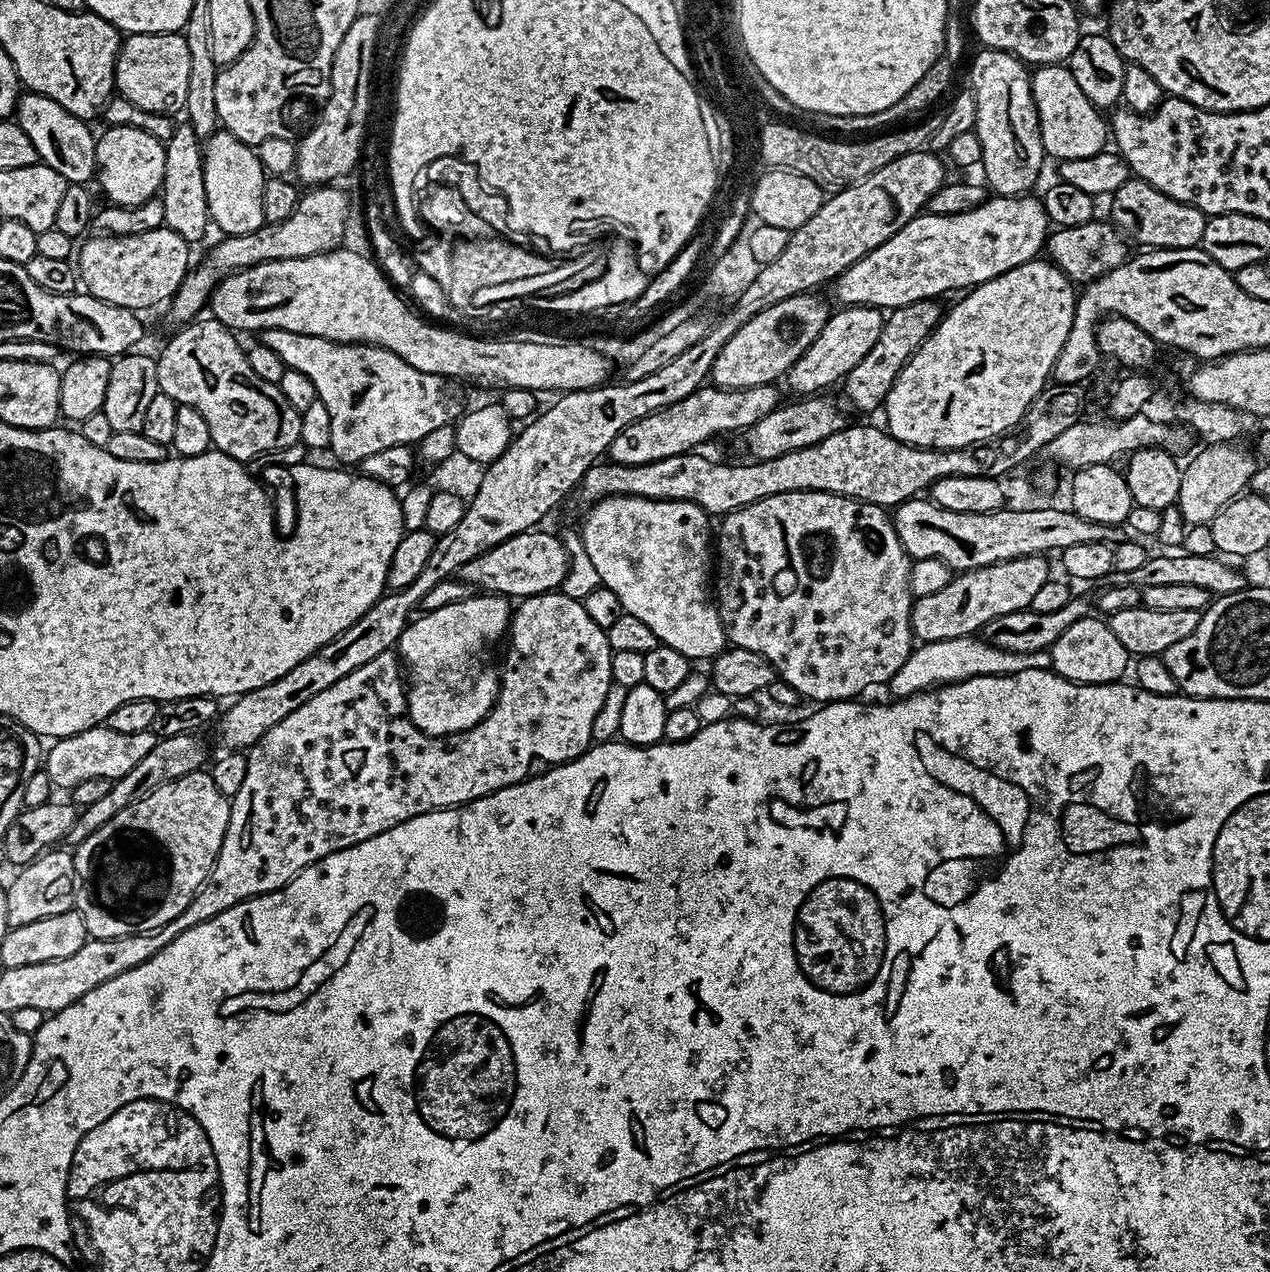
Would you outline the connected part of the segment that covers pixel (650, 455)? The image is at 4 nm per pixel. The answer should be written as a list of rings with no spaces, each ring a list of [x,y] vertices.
[[[775,383],[762,386],[750,386],[749,388],[717,388],[715,386],[701,386],[694,394],[682,398],[682,402],[674,402],[630,426],[626,426],[614,438],[612,445],[608,447],[607,455],[613,464],[645,464],[646,462],[658,462],[662,458],[670,458],[674,454],[682,454],[699,449],[699,444],[707,442],[711,436],[720,436],[723,432],[743,433],[745,428],[754,426],[766,414],[779,408],[782,403],[780,392]]]

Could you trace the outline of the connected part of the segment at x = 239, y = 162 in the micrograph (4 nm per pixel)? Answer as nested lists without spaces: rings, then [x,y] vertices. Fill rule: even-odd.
[[[217,131],[203,145],[206,202],[213,225],[221,228],[225,237],[241,236],[258,230],[264,218],[264,182],[266,173],[256,157],[256,148],[243,144],[234,134]]]

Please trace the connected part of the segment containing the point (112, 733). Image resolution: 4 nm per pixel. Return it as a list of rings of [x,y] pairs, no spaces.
[[[97,726],[73,736],[59,737],[49,752],[47,749],[42,768],[57,789],[71,790],[78,786],[78,782],[86,782],[86,778],[106,778],[114,781],[122,778],[122,774],[127,774],[129,770],[134,770],[134,766],[142,762],[142,757],[154,750],[157,739],[151,730],[138,734],[121,734],[119,730]]]

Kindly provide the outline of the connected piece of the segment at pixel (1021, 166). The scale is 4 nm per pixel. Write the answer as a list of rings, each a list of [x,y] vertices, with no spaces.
[[[984,48],[972,60],[970,90],[976,99],[975,131],[982,142],[983,179],[997,196],[1023,196],[1033,191],[1046,153],[1032,97],[1032,77],[1023,60],[997,48]]]

